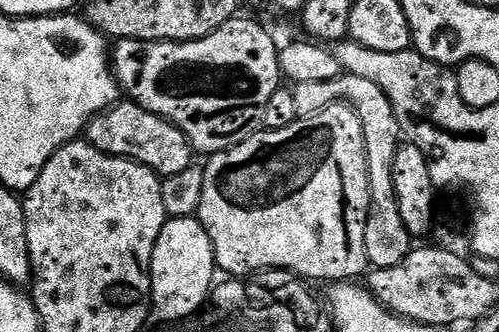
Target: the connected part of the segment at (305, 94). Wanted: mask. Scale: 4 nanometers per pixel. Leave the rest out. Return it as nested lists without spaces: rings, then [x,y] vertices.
[[[345,73],[332,81],[312,81],[299,83],[293,88],[297,118],[307,119],[331,103],[345,103],[353,107],[360,117],[366,142],[368,165],[368,185],[370,186],[370,212],[360,232],[360,246],[368,253],[368,264],[374,269],[388,269],[400,265],[412,249],[412,240],[404,221],[400,218],[400,205],[396,201],[396,185],[392,185],[392,161],[404,132],[392,113],[388,97],[380,85],[372,85],[364,77]]]

